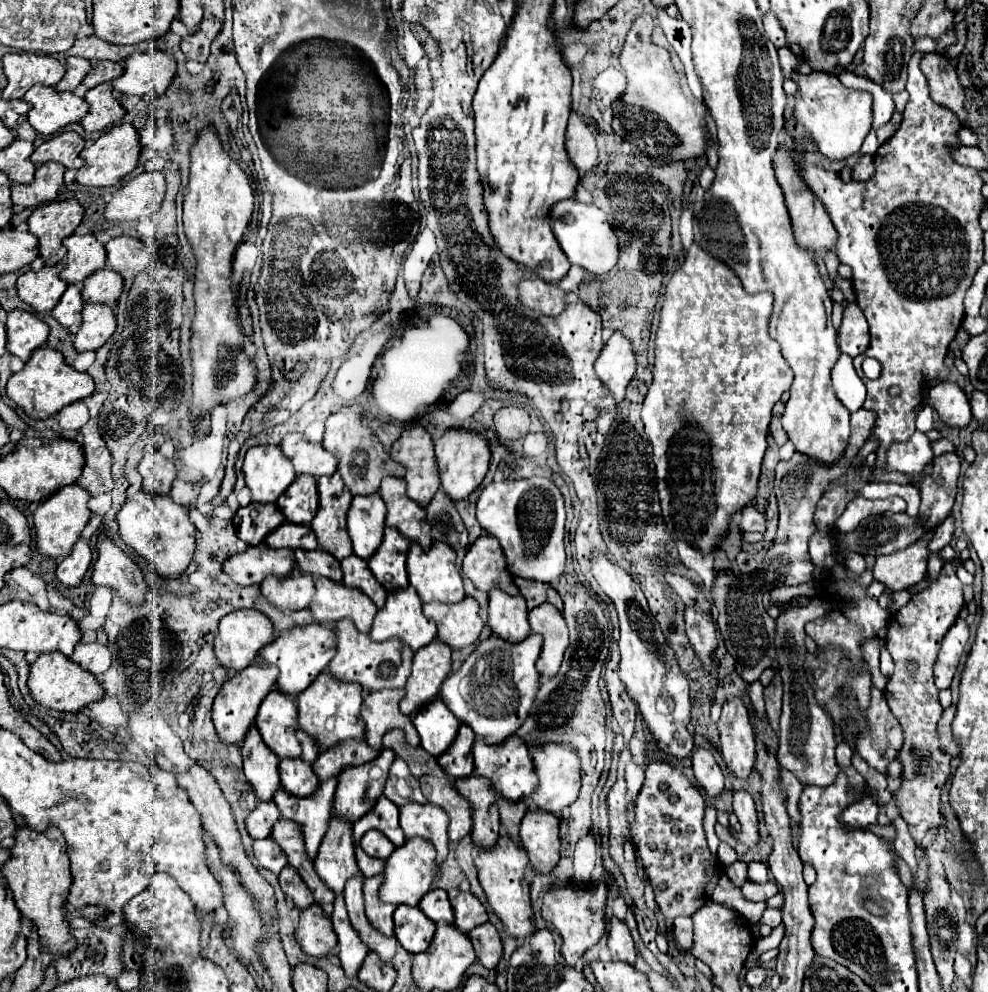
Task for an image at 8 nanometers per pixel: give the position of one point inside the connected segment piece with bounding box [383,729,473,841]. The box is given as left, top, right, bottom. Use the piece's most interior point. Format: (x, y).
(438, 788)

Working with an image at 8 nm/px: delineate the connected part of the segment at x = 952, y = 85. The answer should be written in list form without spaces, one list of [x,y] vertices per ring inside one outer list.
[[[923,53],[919,67],[927,77],[931,99],[937,105],[951,109],[961,121],[965,121],[967,119],[965,107],[963,107],[965,89],[955,77],[955,71],[949,65],[947,57],[939,57],[939,53]]]

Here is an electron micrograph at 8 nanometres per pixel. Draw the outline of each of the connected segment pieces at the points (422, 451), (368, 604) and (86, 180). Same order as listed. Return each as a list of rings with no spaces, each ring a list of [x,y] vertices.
[[[421,425],[403,429],[401,437],[391,447],[391,457],[407,469],[407,495],[421,507],[427,507],[441,487],[433,439],[429,433]]]
[[[327,577],[315,579],[315,595],[309,605],[313,617],[321,625],[331,625],[339,619],[353,619],[361,633],[369,633],[377,607],[375,603],[363,595],[355,587],[347,587],[345,583],[329,581]]]
[[[129,123],[115,125],[113,129],[103,133],[91,147],[85,147],[81,151],[81,157],[83,157],[85,165],[81,169],[77,169],[75,183],[89,185],[89,187],[111,187],[111,185],[117,185],[129,171],[135,169],[139,153],[141,153],[141,145],[139,145],[137,129],[133,125],[129,125]]]

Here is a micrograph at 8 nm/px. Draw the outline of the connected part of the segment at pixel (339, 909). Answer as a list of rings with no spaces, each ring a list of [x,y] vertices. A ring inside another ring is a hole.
[[[339,895],[335,899],[335,909],[333,909],[331,921],[333,921],[333,929],[335,929],[337,937],[339,937],[339,959],[341,959],[341,965],[343,965],[347,975],[357,975],[365,955],[369,953],[369,947],[361,941],[359,933],[351,927],[343,895]]]

